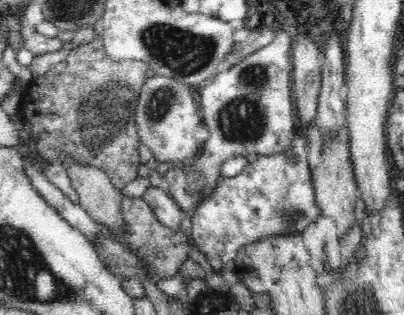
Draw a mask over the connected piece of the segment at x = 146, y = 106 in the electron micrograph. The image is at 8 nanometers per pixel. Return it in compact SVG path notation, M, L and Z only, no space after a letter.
M154 75L144 81L139 93L135 110L135 126L141 142L149 147L153 157L159 162L174 161L179 165L187 164L200 153L194 139L194 131L203 121L198 115L199 100L189 84L180 83L173 77Z

